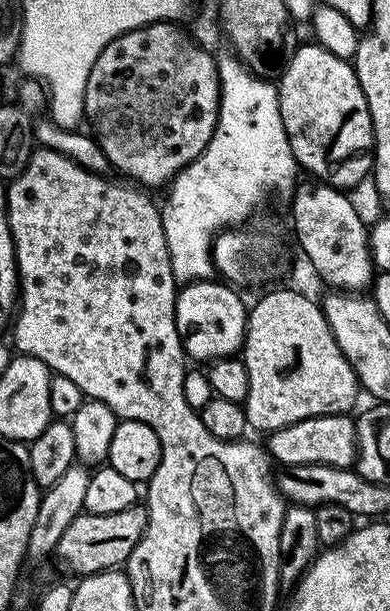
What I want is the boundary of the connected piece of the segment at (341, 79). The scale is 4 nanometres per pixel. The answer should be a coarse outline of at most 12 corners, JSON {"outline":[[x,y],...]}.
{"outline":[[299,45],[278,87],[299,167],[337,188],[371,173],[353,65]]}

